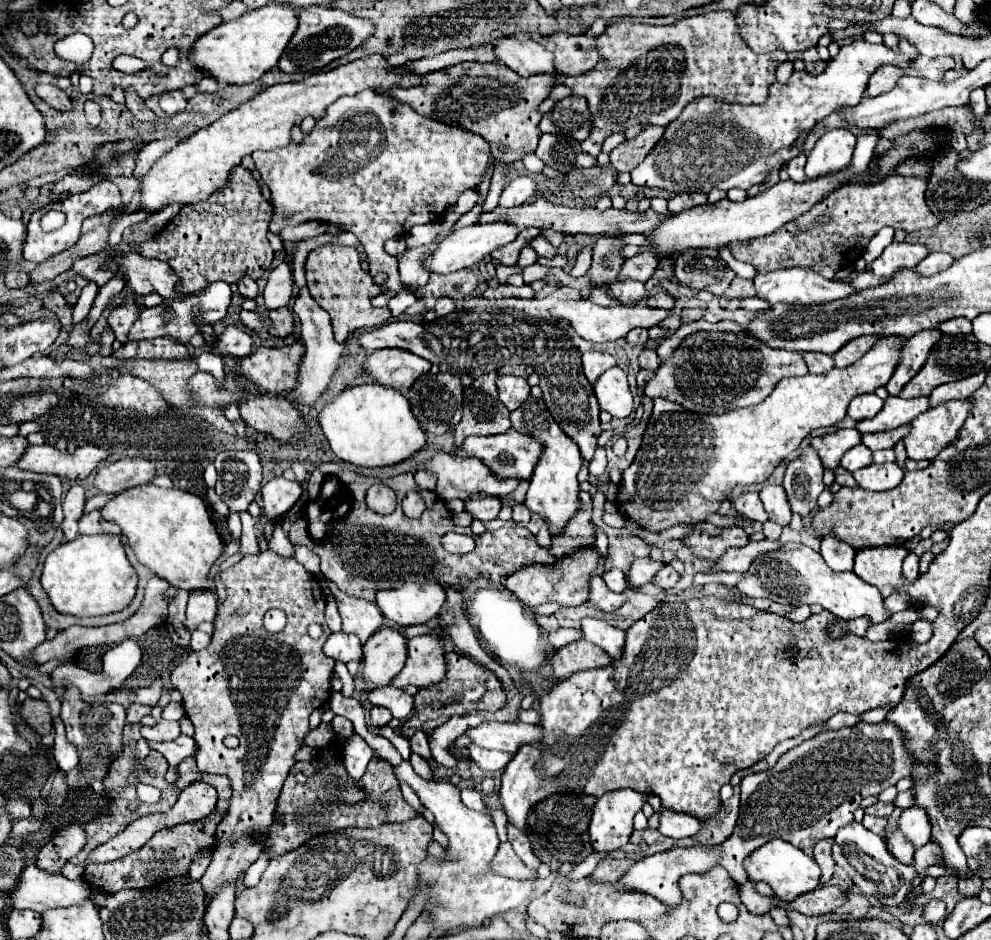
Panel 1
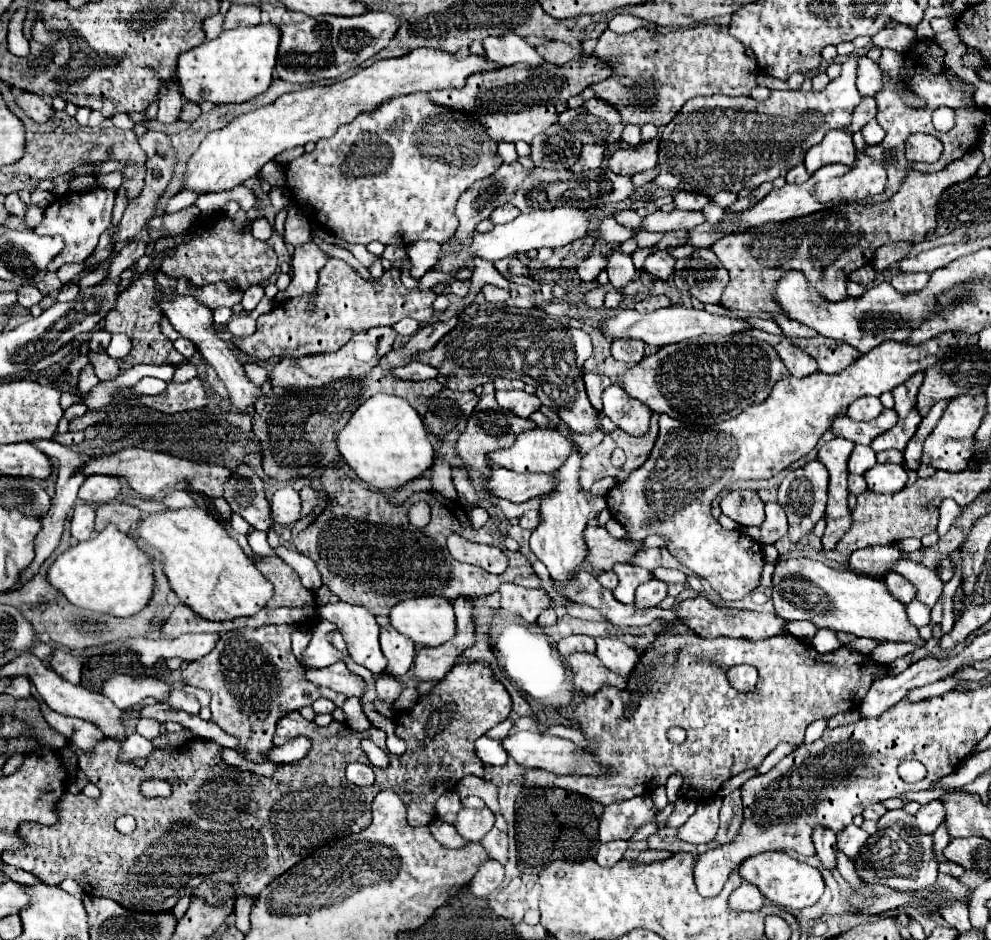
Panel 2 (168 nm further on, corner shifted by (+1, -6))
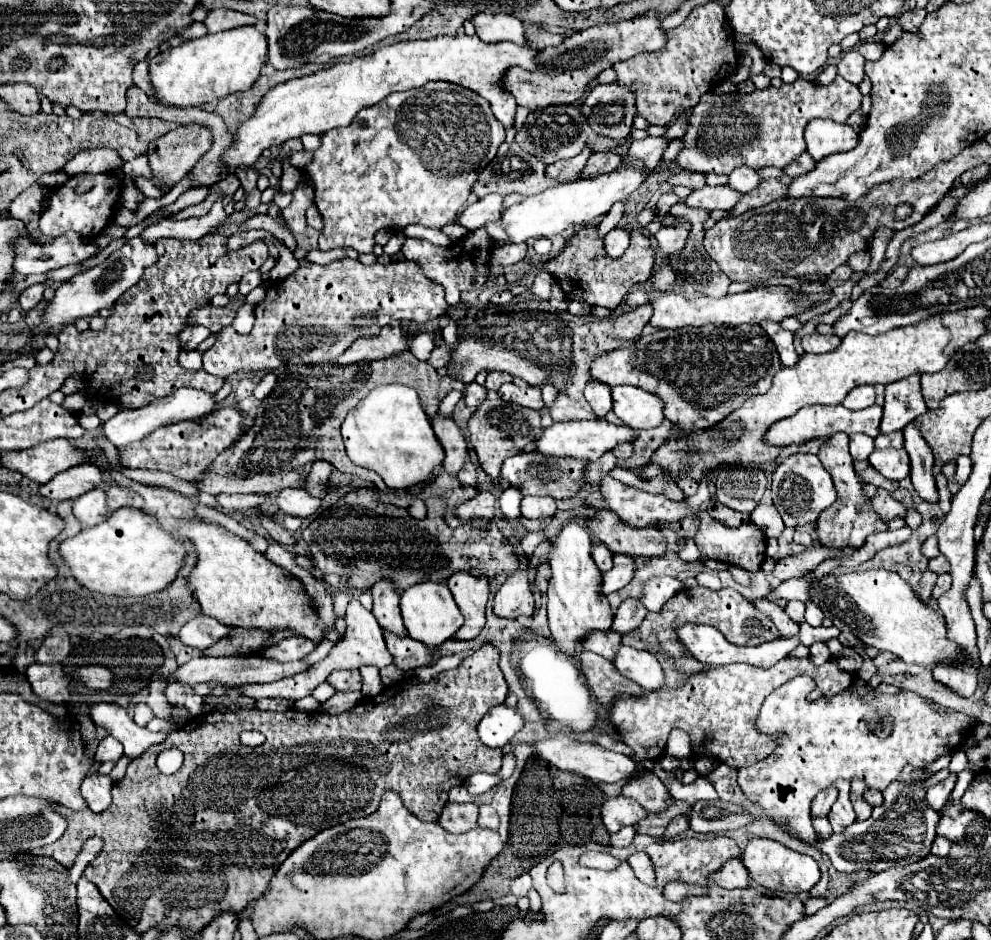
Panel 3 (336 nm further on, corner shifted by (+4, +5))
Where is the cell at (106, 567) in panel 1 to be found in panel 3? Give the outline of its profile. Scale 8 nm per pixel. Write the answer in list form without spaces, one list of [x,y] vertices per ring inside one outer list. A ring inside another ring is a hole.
[[[121,507],[107,521],[65,539],[61,555],[83,587],[103,595],[141,597],[157,593],[175,581],[177,571],[185,563],[187,549],[157,523],[155,515],[135,507]]]

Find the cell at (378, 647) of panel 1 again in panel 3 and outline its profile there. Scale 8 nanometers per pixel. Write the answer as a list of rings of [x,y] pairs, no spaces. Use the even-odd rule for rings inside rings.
[[[383,579],[371,587],[371,595],[373,595],[373,615],[377,617],[379,625],[397,635],[405,635],[405,625],[399,611],[401,591],[395,587],[395,583]]]

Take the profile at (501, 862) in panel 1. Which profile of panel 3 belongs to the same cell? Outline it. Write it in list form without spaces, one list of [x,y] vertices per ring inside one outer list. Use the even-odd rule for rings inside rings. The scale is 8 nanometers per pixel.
[[[479,805],[479,825],[481,827],[491,827],[491,829],[497,829],[499,827],[499,817],[497,817],[497,811],[491,807],[491,805]]]

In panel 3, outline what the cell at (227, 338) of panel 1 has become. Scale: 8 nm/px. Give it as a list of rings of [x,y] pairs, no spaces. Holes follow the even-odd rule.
[[[267,373],[263,379],[261,379],[261,383],[255,387],[255,399],[259,399],[259,401],[263,401],[263,399],[267,399],[267,395],[273,391],[273,387],[275,387],[275,381],[277,381],[277,377],[273,375],[273,373]]]

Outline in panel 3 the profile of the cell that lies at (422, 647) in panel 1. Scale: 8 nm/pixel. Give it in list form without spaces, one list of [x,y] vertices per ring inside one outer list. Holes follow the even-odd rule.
[[[459,571],[447,579],[447,585],[465,617],[465,625],[459,629],[455,639],[475,639],[485,625],[489,579]]]

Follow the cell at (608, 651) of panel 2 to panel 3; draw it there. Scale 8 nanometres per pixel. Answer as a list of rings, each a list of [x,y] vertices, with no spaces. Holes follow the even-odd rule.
[[[621,645],[617,659],[613,661],[619,673],[639,683],[647,691],[655,691],[665,687],[665,673],[657,657],[649,651],[639,651],[627,645]]]

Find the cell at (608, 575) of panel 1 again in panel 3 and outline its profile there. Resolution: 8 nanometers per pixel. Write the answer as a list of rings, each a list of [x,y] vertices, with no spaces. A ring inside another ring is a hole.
[[[597,545],[595,549],[593,549],[593,553],[591,553],[591,557],[593,557],[593,561],[595,561],[595,565],[599,567],[599,571],[607,571],[607,569],[611,569],[611,557],[613,557],[613,553],[605,547],[605,545]]]

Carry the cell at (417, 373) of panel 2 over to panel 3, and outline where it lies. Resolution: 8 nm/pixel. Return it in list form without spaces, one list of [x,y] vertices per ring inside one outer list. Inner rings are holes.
[[[439,345],[439,347],[435,347],[435,351],[431,353],[431,359],[427,363],[431,363],[435,369],[439,369],[439,367],[449,365],[449,361],[451,361],[451,347]]]

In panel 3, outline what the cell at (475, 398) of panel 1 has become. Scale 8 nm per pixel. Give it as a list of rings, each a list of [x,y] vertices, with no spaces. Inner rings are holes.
[[[489,391],[487,399],[469,419],[469,431],[471,431],[471,447],[477,453],[477,459],[481,463],[481,469],[491,477],[499,479],[501,465],[507,457],[519,455],[523,451],[533,451],[533,443],[541,437],[541,415],[535,409],[527,409],[515,403],[507,403],[501,397],[497,397],[495,391]]]

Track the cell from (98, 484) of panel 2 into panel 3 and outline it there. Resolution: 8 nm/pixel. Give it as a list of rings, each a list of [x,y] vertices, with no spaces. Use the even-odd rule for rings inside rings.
[[[77,465],[59,475],[55,475],[49,483],[39,487],[39,493],[53,501],[67,501],[77,499],[83,493],[101,485],[103,471],[97,465]]]

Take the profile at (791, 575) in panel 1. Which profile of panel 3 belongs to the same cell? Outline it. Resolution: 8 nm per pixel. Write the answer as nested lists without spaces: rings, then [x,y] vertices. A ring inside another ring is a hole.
[[[865,571],[849,575],[825,575],[811,587],[811,601],[819,605],[825,617],[833,619],[839,631],[849,631],[865,645],[893,653],[909,665],[961,665],[965,651],[947,639],[947,623],[893,571]]]

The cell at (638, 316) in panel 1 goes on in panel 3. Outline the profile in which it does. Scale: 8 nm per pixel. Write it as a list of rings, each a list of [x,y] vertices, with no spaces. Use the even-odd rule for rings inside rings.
[[[809,281],[801,287],[801,297],[793,297],[791,293],[787,293],[783,287],[759,287],[759,289],[751,289],[751,291],[743,291],[743,293],[733,293],[733,295],[725,295],[721,299],[711,299],[711,297],[697,297],[697,299],[687,299],[683,295],[675,295],[675,293],[657,293],[651,299],[651,305],[655,309],[653,317],[651,317],[651,325],[659,327],[659,329],[677,329],[677,327],[703,327],[707,323],[713,325],[741,325],[741,323],[751,323],[751,325],[759,325],[763,319],[771,319],[781,323],[785,317],[795,317],[803,311],[809,311],[815,305],[825,303],[827,299],[833,297],[833,291],[823,285],[821,281]]]

